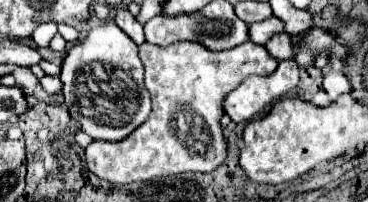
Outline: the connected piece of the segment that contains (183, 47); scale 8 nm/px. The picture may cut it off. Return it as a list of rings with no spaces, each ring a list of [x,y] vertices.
[[[143,42],[139,46],[139,58],[145,64],[145,88],[153,102],[147,122],[121,142],[93,140],[85,148],[87,168],[115,184],[146,182],[179,172],[213,172],[227,156],[227,144],[219,124],[225,94],[235,90],[251,74],[269,76],[279,64],[265,46],[253,42],[221,52],[211,52],[197,42],[177,42],[167,48]]]

